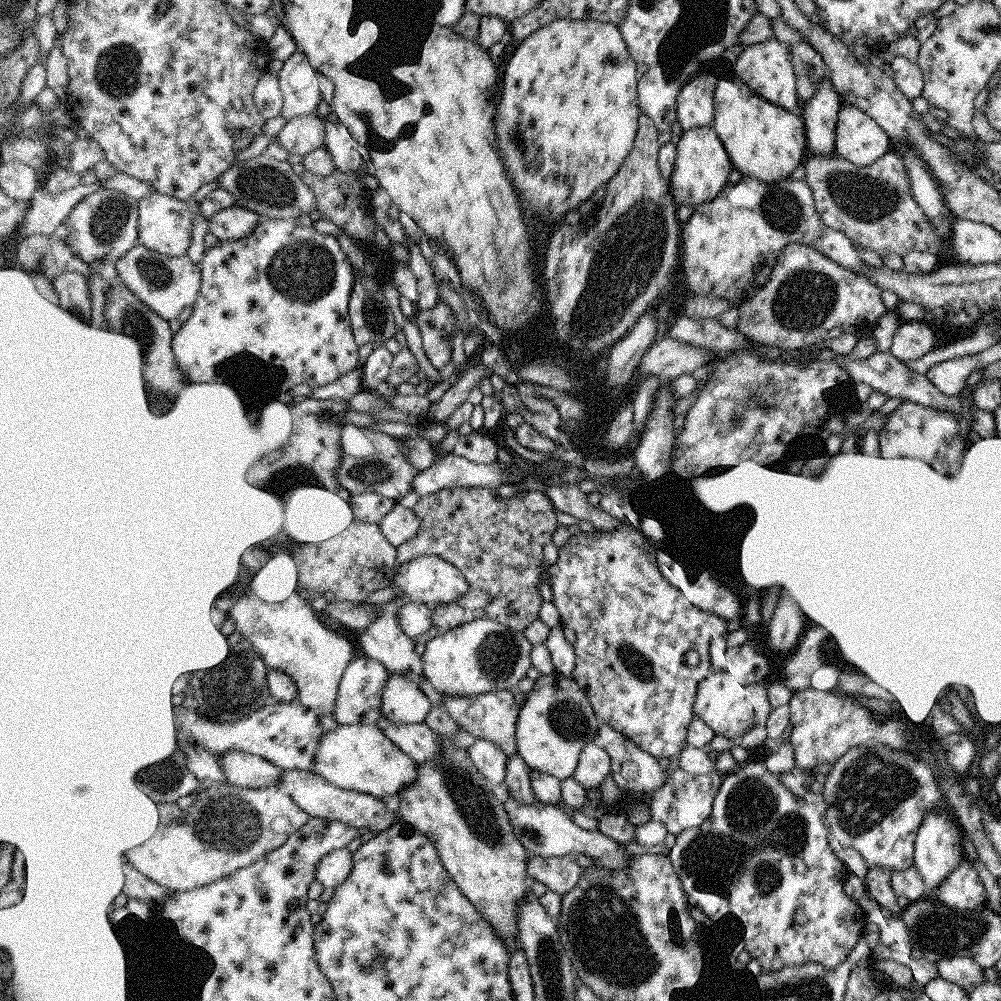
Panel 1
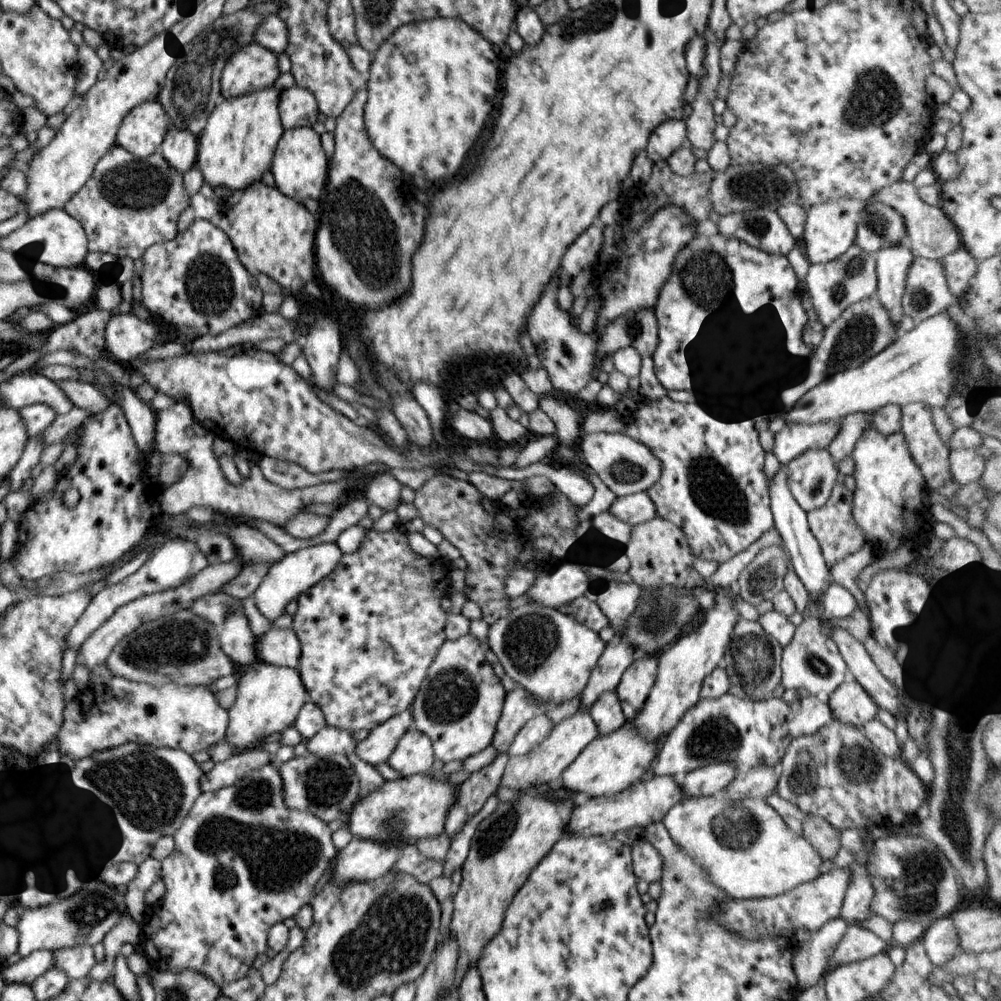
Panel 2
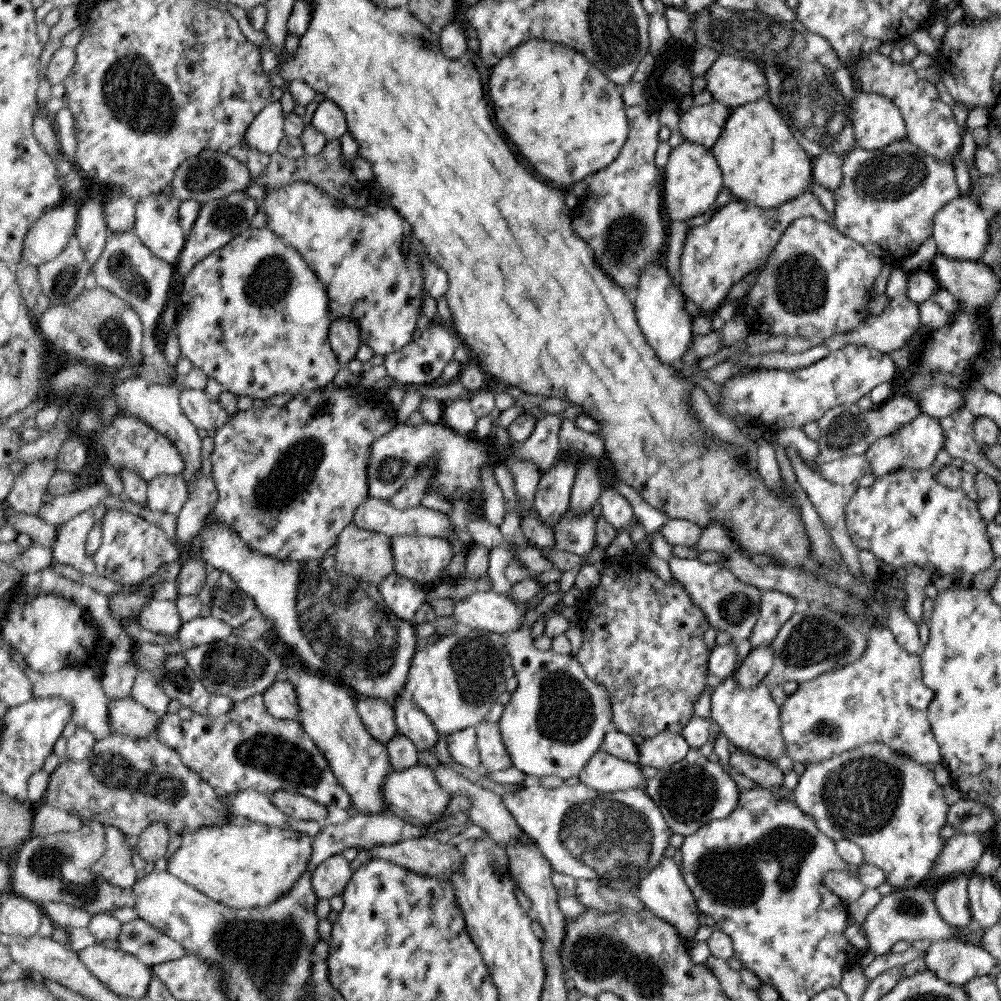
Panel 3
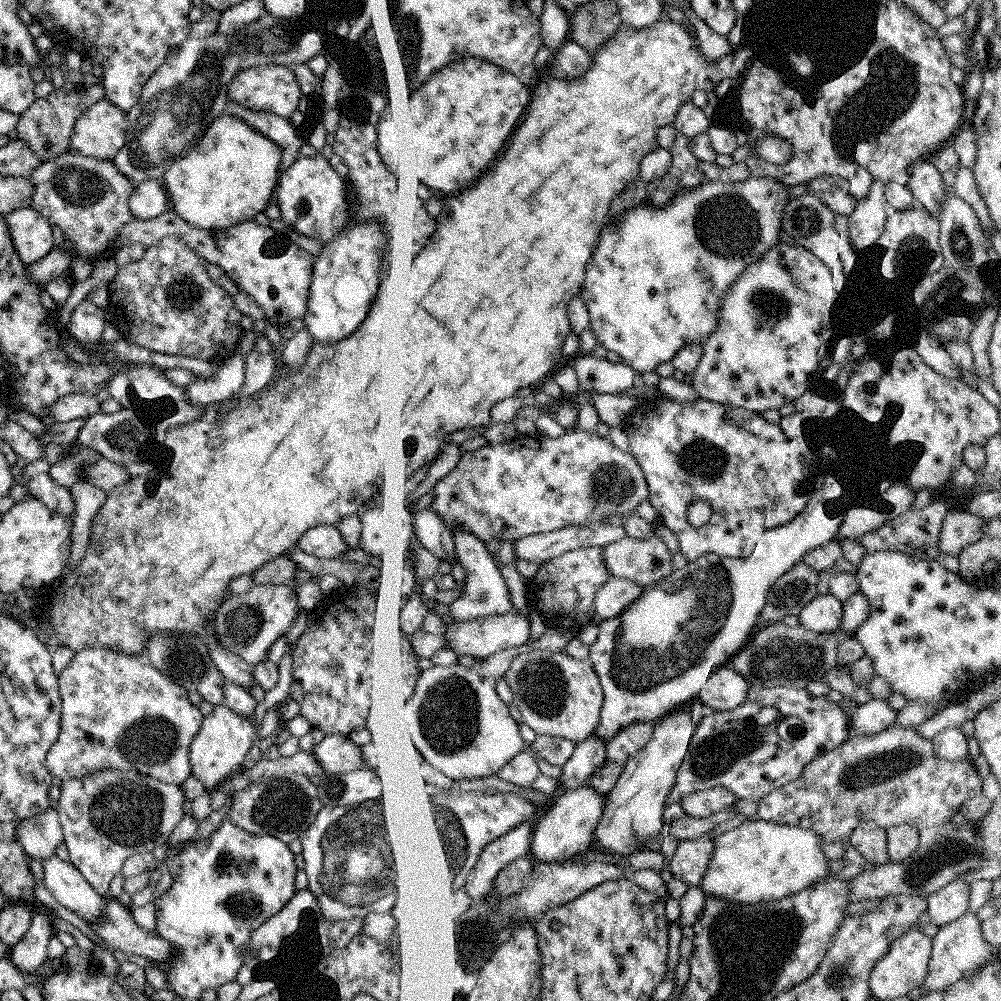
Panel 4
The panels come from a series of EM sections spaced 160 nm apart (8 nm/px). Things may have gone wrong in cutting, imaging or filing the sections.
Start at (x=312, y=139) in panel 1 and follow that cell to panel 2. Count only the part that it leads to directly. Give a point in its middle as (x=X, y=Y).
(x=701, y=125)

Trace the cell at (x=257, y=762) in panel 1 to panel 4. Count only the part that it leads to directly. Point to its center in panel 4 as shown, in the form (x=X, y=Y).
(x=702, y=804)

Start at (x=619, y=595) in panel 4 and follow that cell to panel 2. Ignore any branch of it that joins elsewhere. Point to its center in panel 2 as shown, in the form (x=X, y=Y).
(x=618, y=600)

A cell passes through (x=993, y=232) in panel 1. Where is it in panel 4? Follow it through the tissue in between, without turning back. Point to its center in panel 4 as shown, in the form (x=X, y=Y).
(x=31, y=233)

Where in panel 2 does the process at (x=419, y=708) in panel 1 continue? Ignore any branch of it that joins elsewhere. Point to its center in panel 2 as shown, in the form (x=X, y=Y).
(x=607, y=712)

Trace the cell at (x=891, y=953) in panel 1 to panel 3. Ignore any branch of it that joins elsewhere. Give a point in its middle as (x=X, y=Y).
(x=954, y=960)

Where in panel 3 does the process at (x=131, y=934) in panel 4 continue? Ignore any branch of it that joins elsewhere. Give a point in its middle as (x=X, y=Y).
(x=909, y=914)

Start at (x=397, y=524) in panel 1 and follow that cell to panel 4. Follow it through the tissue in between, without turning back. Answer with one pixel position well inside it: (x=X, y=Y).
(x=565, y=589)

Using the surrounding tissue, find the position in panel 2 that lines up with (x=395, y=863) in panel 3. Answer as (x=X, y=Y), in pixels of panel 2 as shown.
(x=592, y=843)

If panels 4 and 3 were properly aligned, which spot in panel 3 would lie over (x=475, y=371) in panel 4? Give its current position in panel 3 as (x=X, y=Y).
(x=534, y=361)

